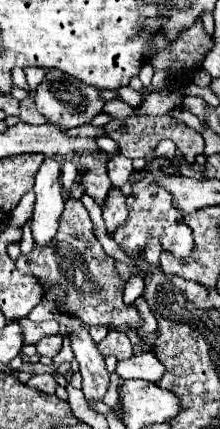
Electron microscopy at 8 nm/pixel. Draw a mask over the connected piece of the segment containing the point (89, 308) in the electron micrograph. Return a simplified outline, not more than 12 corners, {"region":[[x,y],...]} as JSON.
{"region":[[68,199],[46,247],[20,255],[18,271],[62,285],[66,309],[86,325],[140,327],[122,303],[124,281]]}

